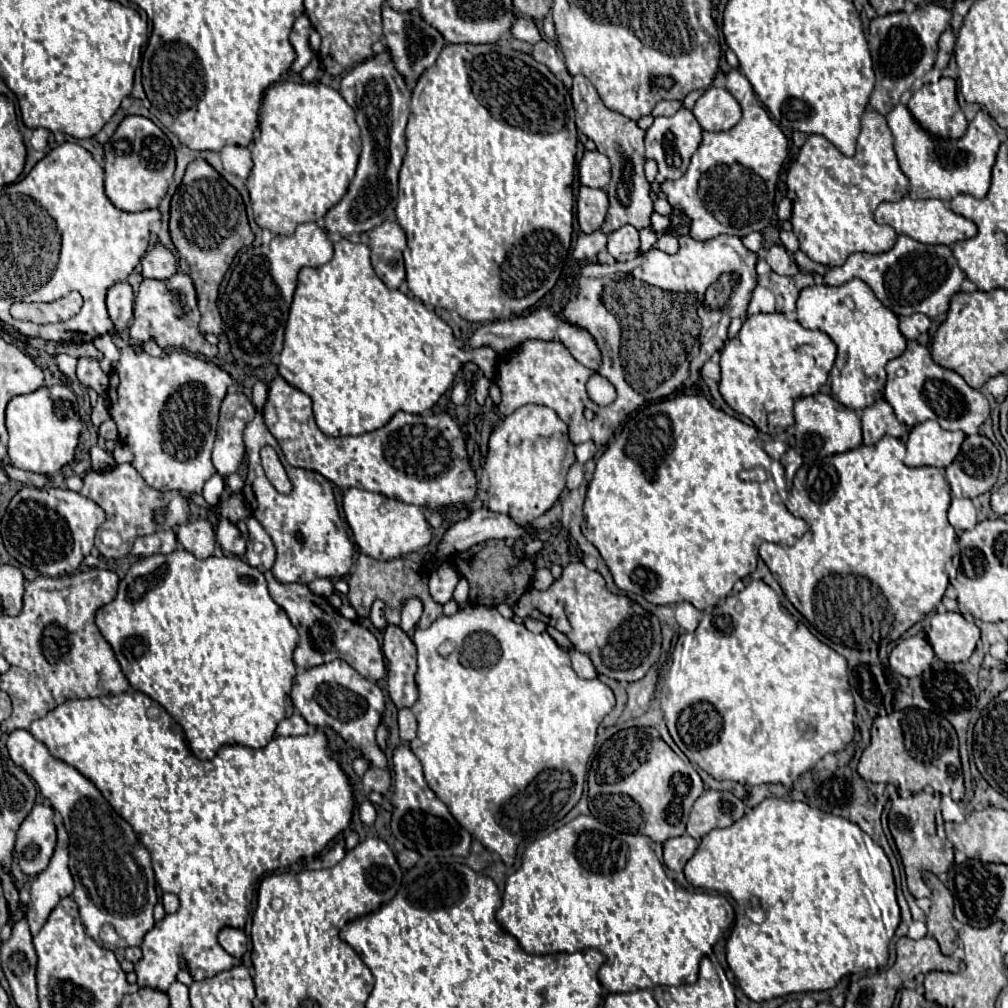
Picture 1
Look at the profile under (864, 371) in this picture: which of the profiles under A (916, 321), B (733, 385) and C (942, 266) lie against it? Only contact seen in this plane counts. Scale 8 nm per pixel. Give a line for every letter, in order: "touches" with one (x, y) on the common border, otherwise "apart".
A: touches (900, 331)
B: touches (831, 341)
C: touches (868, 286)

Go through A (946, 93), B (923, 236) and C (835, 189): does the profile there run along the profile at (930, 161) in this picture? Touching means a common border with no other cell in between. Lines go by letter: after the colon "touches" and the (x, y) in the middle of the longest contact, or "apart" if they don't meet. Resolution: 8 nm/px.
A: touches (927, 131)
B: touches (928, 197)
C: touches (900, 167)

